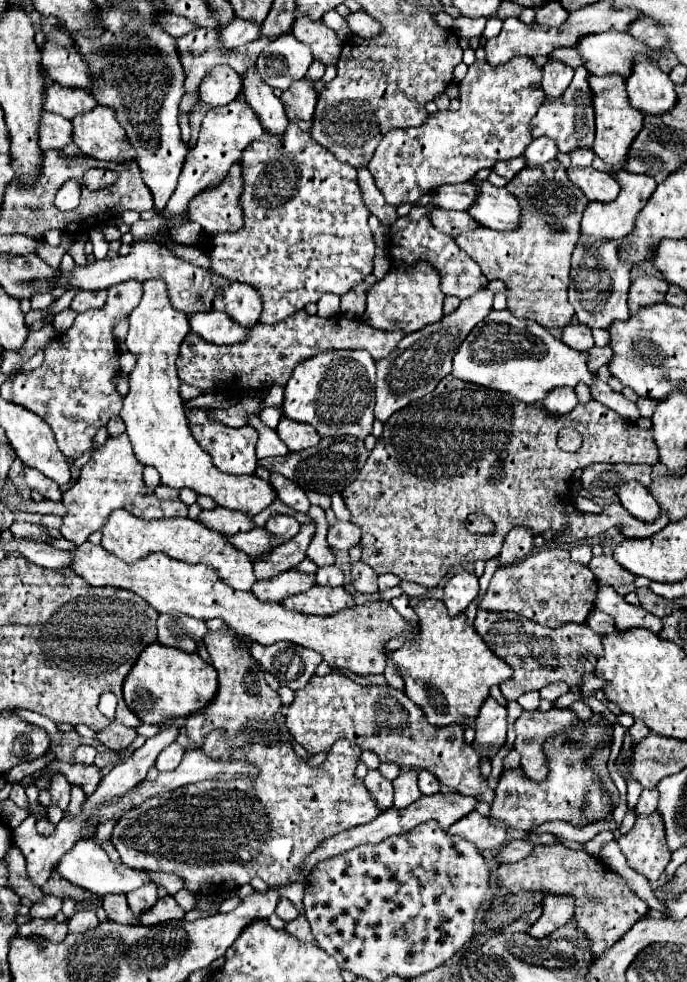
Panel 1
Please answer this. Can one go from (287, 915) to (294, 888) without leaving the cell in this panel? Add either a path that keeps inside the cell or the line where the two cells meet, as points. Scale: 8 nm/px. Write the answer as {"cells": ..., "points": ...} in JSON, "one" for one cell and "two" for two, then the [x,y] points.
{"cells":"two","points":[[282,898],[289,898],[289,901],[300,911],[300,914]]}

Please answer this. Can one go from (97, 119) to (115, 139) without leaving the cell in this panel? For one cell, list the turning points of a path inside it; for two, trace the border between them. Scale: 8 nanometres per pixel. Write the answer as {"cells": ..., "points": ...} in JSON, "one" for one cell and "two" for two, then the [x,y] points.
{"cells":"one","points":[[106,130]]}

